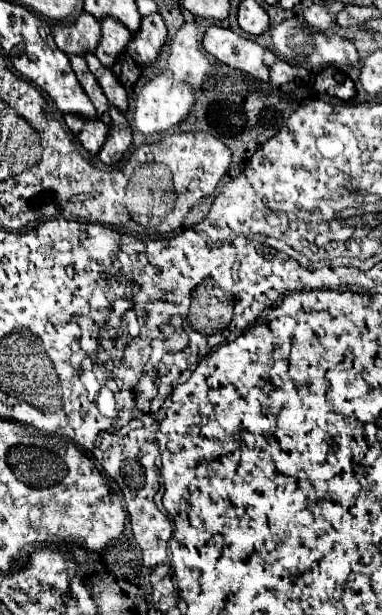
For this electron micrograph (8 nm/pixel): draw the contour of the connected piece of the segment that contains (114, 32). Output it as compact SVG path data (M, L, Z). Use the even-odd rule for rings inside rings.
M103 17L99 19L99 23L101 23L101 39L95 49L95 55L103 65L111 67L111 63L115 63L115 55L123 51L123 43L127 43L131 33L127 31L127 27L123 27L123 23L111 17Z

